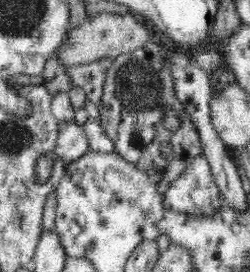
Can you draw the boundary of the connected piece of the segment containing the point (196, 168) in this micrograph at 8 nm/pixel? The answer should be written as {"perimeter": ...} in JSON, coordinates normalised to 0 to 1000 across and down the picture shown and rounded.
{"perimeter":[[[804,544],[804,559],[776,581],[772,610],[680,676],[648,713],[648,750],[664,772],[804,772],[832,787],[872,743],[876,691],[844,643],[844,614]]]}

